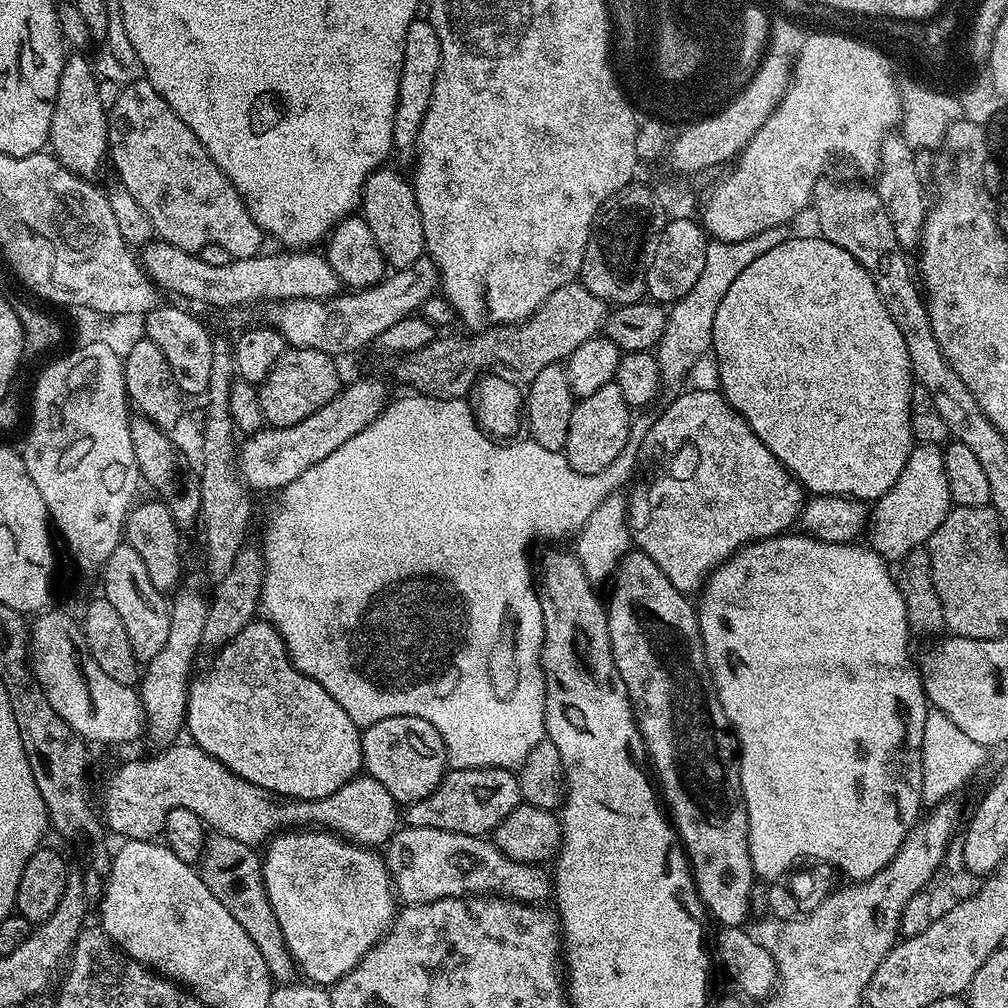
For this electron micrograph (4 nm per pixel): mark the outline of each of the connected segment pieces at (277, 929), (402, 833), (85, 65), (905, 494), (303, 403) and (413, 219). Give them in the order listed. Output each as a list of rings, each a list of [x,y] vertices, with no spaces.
[[[219,834],[207,837],[204,855],[198,864],[202,882],[238,918],[238,926],[250,934],[250,942],[258,946],[258,954],[266,962],[266,970],[277,985],[290,984],[297,979],[296,960],[286,946],[286,938],[282,938],[282,926],[278,926],[278,918],[274,916],[274,906],[270,906],[270,898],[264,885],[262,856],[253,845],[238,842],[238,838],[230,838]]]
[[[404,826],[392,833],[392,839],[382,855],[395,895],[408,906],[429,904],[451,896],[489,894],[536,906],[541,903],[539,900],[547,896],[549,899],[554,892],[549,873],[544,873],[543,867],[515,864],[483,835],[467,836],[437,828]]]
[[[72,54],[65,59],[62,66],[62,74],[58,78],[58,94],[54,102],[52,111],[52,129],[48,135],[50,152],[56,157],[58,163],[66,170],[75,173],[81,178],[92,178],[95,172],[100,172],[106,168],[106,161],[110,156],[108,147],[108,112],[100,97],[100,80],[96,72],[92,69],[90,61],[84,54]]]
[[[916,444],[910,458],[906,458],[906,466],[902,466],[902,474],[898,474],[898,482],[871,509],[867,543],[883,560],[899,562],[914,549],[927,545],[953,507],[950,482],[946,480],[944,448],[938,444]]]
[[[293,347],[285,350],[282,358],[274,362],[274,370],[270,370],[263,384],[259,385],[260,405],[265,421],[274,428],[294,426],[310,418],[314,410],[330,403],[342,387],[336,364],[337,361],[332,356],[318,350]]]
[[[381,166],[368,175],[362,193],[362,215],[370,226],[370,234],[374,234],[374,242],[378,242],[378,250],[382,250],[385,265],[399,270],[416,264],[425,255],[426,245],[416,190],[407,175],[388,167]]]

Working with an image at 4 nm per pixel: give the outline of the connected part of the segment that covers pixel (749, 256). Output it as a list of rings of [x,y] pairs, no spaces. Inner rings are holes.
[[[761,234],[751,236],[749,240],[742,242],[734,242],[727,244],[721,240],[712,240],[706,250],[706,266],[702,266],[702,278],[698,278],[698,282],[694,282],[694,290],[690,290],[690,294],[686,294],[675,304],[671,305],[670,311],[667,313],[668,322],[664,327],[664,333],[659,344],[654,349],[654,355],[658,362],[660,370],[660,381],[665,389],[668,388],[672,394],[679,393],[685,387],[684,379],[692,372],[692,367],[703,358],[709,355],[712,346],[712,331],[714,330],[714,318],[718,314],[718,306],[722,302],[722,298],[726,294],[726,290],[730,290],[730,285],[734,283],[734,278],[738,278],[738,274],[742,274],[742,270],[746,270],[746,266],[750,266],[750,262],[762,258],[762,254],[766,254],[766,250],[770,250],[773,241],[767,235]]]

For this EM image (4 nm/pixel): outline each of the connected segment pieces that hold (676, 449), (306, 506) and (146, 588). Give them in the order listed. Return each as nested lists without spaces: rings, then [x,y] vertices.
[[[700,388],[697,392],[688,392],[684,390],[675,397],[676,400],[657,420],[653,419],[648,426],[648,432],[644,436],[642,445],[643,451],[648,452],[652,456],[660,456],[660,469],[656,472],[656,477],[648,484],[648,493],[645,494],[644,500],[648,503],[648,512],[651,515],[644,529],[633,533],[632,540],[635,547],[646,553],[648,557],[655,562],[662,570],[662,574],[666,574],[666,578],[670,578],[670,582],[685,594],[695,593],[697,590],[703,589],[706,583],[706,577],[715,572],[725,560],[731,559],[736,555],[745,544],[752,544],[755,540],[765,540],[771,536],[778,536],[789,531],[788,528],[793,523],[799,521],[800,513],[804,511],[806,500],[806,490],[796,481],[795,476],[791,472],[787,472],[782,466],[782,462],[778,462],[778,458],[774,456],[764,443],[758,438],[758,434],[754,432],[751,426],[740,417],[740,413],[732,409],[727,400],[719,391],[711,392],[708,388]]]
[[[404,394],[401,400],[393,399],[385,407],[370,426],[350,442],[338,446],[330,458],[322,458],[306,474],[302,474],[294,482],[290,482],[285,488],[279,489],[280,505],[276,508],[276,513],[268,520],[268,529],[264,532],[264,548],[262,555],[264,557],[264,585],[260,591],[259,611],[267,623],[272,624],[278,630],[278,634],[283,638],[284,644],[288,647],[288,659],[291,660],[299,672],[314,678],[350,714],[350,718],[356,723],[356,727],[363,730],[369,728],[374,722],[382,722],[382,718],[391,716],[413,716],[414,718],[426,718],[442,734],[442,742],[448,751],[448,763],[453,769],[457,768],[507,768],[515,769],[520,766],[527,756],[541,740],[545,739],[544,715],[546,714],[546,686],[544,685],[544,667],[540,665],[540,651],[544,649],[544,615],[540,605],[540,593],[534,587],[532,589],[532,576],[528,573],[528,547],[536,542],[536,532],[548,532],[548,528],[536,528],[536,447],[538,442],[531,438],[524,438],[517,444],[512,444],[507,448],[507,443],[497,442],[492,436],[485,433],[484,429],[476,423],[475,415],[472,412],[472,405],[467,399],[458,400],[439,400],[433,396],[421,396],[419,394]]]
[[[127,542],[120,543],[110,558],[106,558],[102,569],[104,575],[103,599],[118,610],[119,617],[122,618],[123,625],[126,626],[126,638],[130,638],[130,650],[134,650],[137,661],[147,662],[166,646],[166,638],[170,635],[170,611],[169,601],[165,593],[159,592],[150,582],[150,574],[138,558],[138,550],[134,550]]]

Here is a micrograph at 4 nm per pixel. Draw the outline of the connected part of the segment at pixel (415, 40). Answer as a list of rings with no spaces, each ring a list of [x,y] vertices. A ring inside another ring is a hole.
[[[417,18],[406,30],[404,39],[404,61],[392,127],[392,143],[397,153],[399,151],[411,153],[415,149],[424,115],[432,101],[432,91],[436,85],[438,73],[440,73],[440,39],[432,23],[427,19]]]

